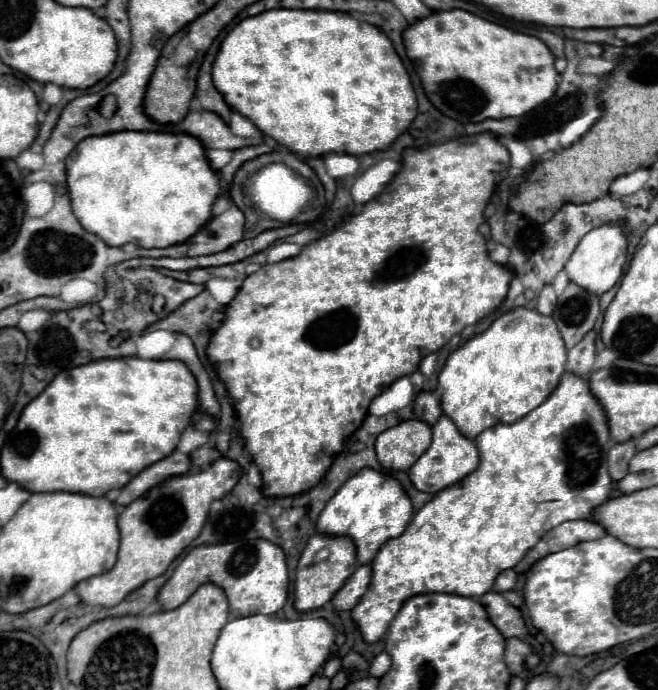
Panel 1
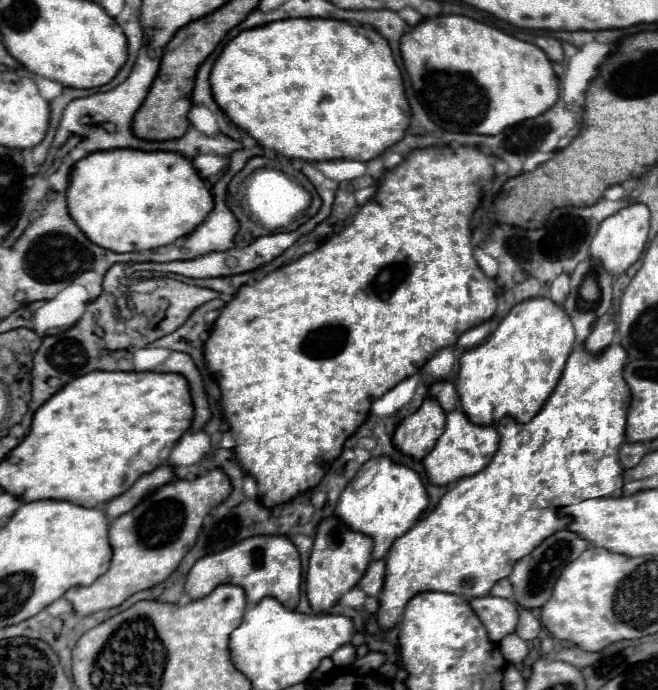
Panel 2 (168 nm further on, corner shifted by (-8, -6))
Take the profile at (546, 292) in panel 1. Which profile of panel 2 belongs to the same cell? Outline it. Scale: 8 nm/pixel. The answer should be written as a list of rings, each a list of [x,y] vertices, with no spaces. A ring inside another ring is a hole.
[[[562,274],[562,276],[558,276],[558,278],[552,282],[552,286],[550,286],[550,298],[552,298],[552,302],[556,302],[558,306],[562,306],[564,300],[568,298],[568,292],[570,292],[568,284],[570,284],[570,278],[568,278],[566,274]]]

